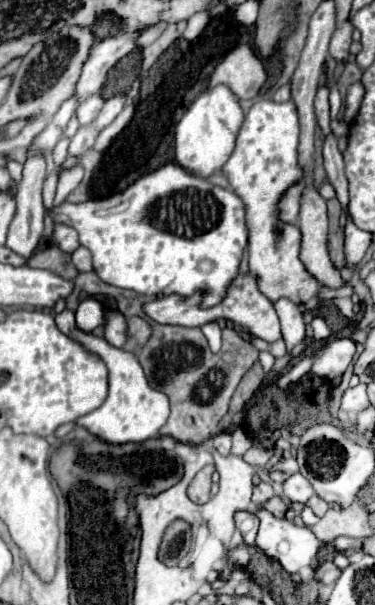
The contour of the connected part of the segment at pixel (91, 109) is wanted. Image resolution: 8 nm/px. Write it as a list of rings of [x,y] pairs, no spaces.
[[[92,94],[90,98],[86,98],[86,100],[80,104],[78,114],[76,114],[80,126],[86,126],[86,124],[90,124],[92,120],[96,120],[102,104],[104,104],[104,100],[100,98],[100,94]]]

